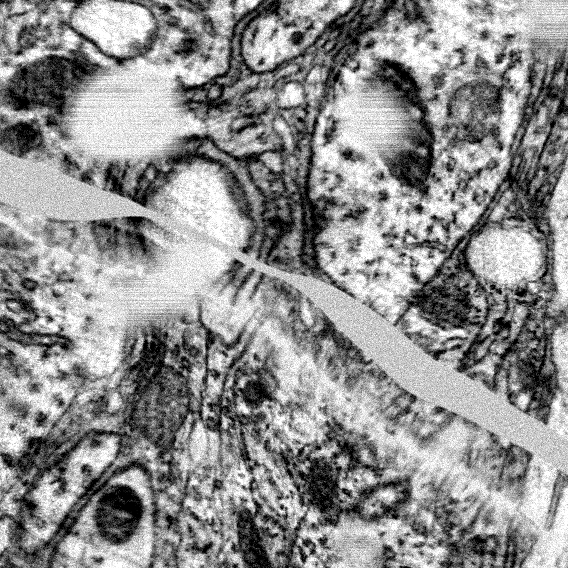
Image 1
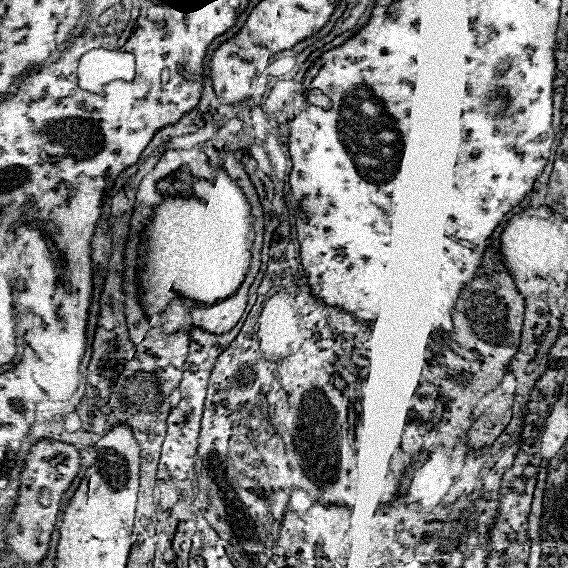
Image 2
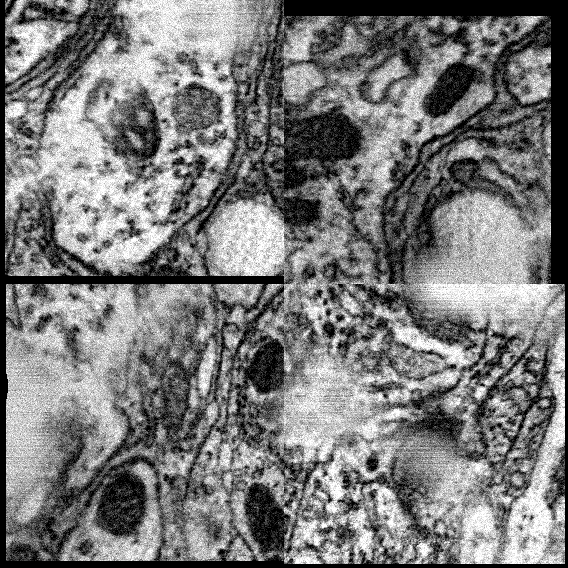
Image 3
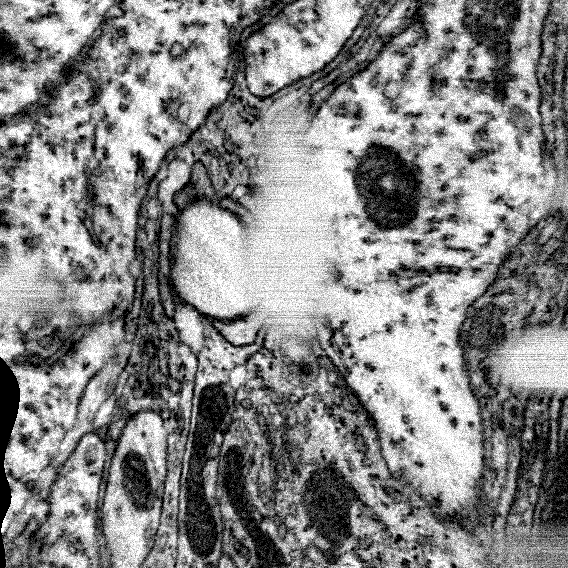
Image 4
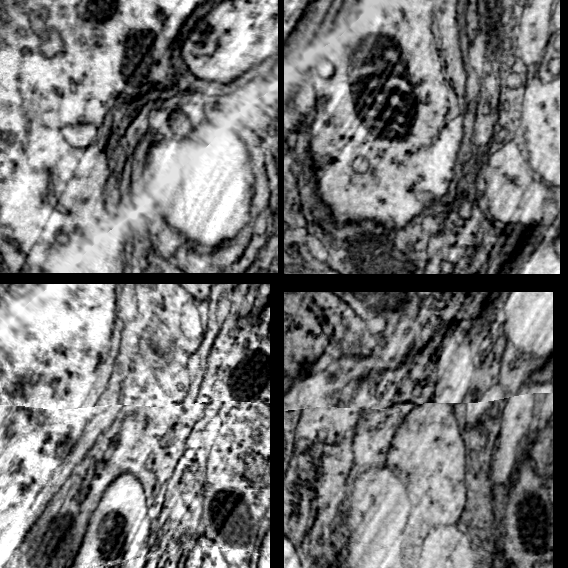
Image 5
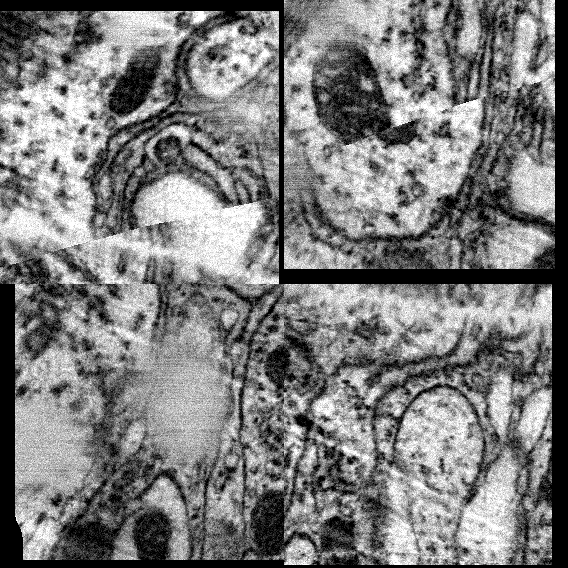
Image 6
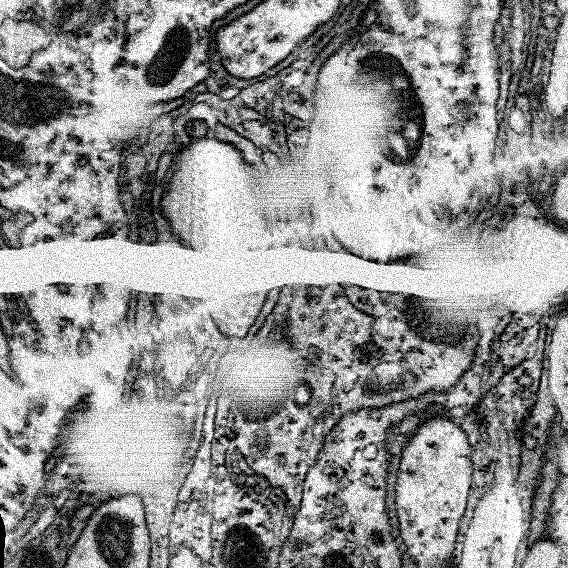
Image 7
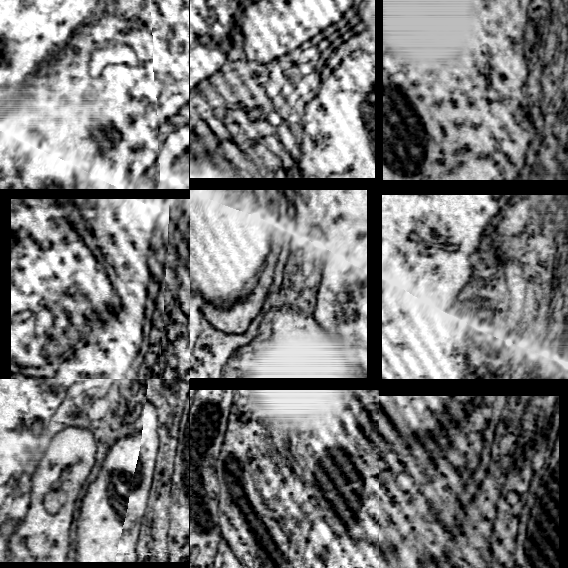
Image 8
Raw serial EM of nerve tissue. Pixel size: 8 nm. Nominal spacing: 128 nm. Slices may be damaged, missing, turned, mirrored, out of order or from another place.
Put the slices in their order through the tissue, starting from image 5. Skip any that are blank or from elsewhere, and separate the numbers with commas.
5, 6, 7, 3, 1, 2, 8, 4

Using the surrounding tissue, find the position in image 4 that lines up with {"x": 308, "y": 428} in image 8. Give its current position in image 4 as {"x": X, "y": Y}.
{"x": 303, "y": 424}

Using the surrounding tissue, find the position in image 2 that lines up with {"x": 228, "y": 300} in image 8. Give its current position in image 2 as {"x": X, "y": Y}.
{"x": 220, "y": 303}

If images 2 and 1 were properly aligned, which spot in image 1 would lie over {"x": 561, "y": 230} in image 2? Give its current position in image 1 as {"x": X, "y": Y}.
{"x": 528, "y": 240}

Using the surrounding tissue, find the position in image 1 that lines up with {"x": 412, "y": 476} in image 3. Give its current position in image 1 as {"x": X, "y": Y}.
{"x": 396, "y": 534}

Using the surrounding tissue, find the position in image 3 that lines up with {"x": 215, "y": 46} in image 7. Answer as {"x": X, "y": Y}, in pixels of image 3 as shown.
{"x": 497, "y": 70}

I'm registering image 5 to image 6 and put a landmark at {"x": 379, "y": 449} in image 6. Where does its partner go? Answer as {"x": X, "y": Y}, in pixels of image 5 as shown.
{"x": 364, "y": 483}

